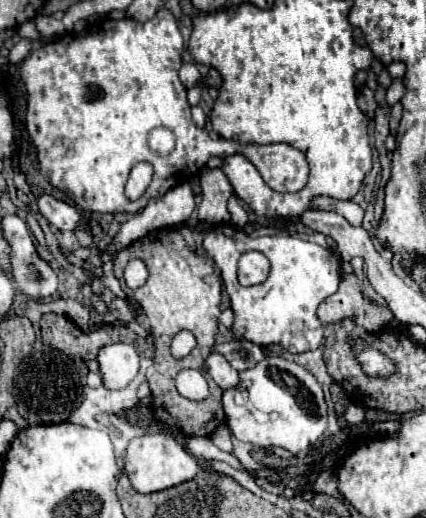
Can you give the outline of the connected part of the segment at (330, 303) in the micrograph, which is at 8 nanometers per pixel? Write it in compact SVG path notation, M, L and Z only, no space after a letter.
M354 274L342 278L340 288L318 306L316 314L322 324L338 324L344 318L350 318L368 332L380 332L394 318L390 310L380 308L362 296L360 282Z

